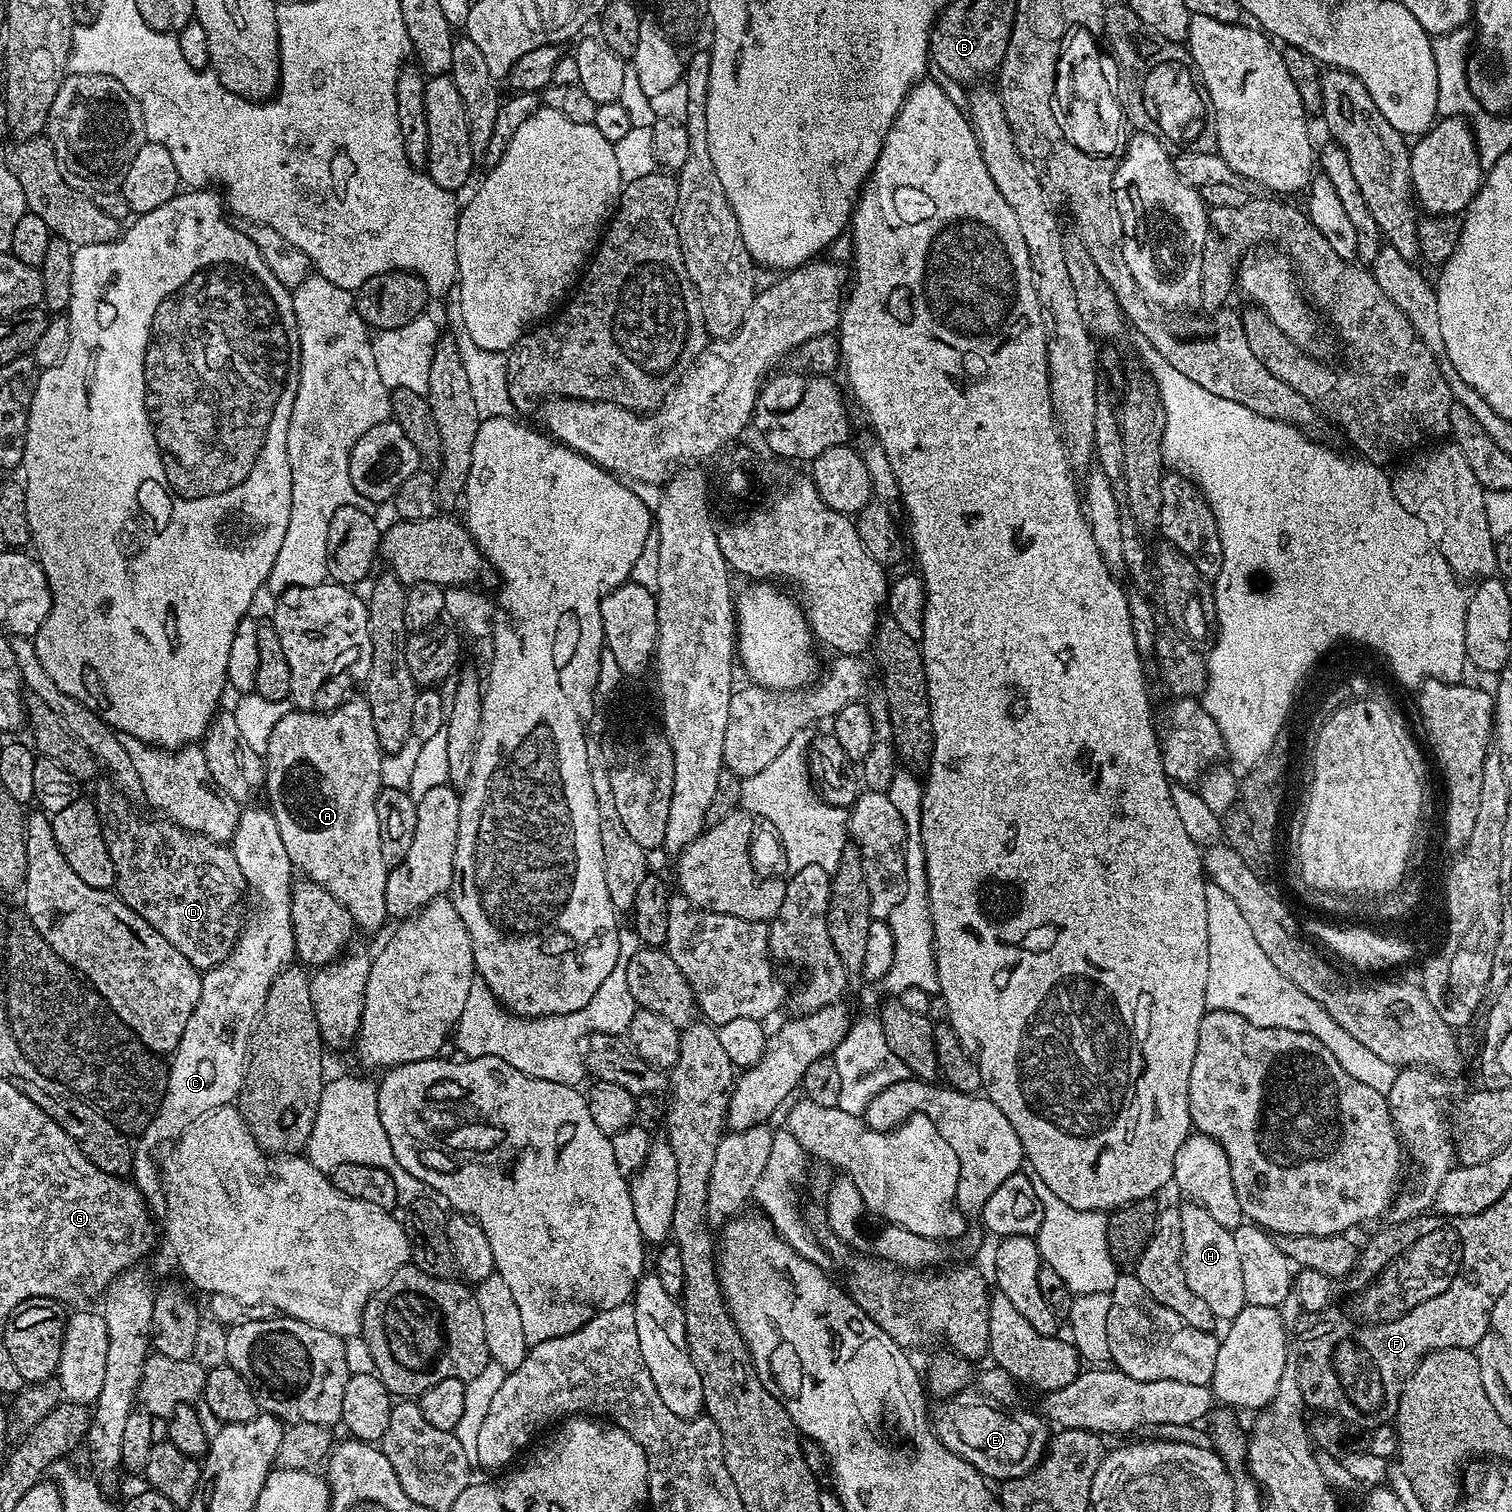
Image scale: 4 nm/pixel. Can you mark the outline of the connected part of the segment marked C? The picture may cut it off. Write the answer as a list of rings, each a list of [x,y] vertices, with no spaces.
[[[248,806],[241,811],[238,826],[230,841],[234,858],[238,858],[238,866],[242,866],[244,883],[250,893],[250,904],[252,900],[252,913],[243,921],[240,937],[236,939],[236,945],[228,957],[218,966],[209,968],[203,973],[200,1001],[194,1014],[190,1014],[190,1022],[186,1022],[182,1042],[176,1047],[176,1051],[171,1053],[172,1065],[169,1063],[166,1068],[168,1081],[166,1094],[162,1098],[162,1106],[158,1114],[154,1114],[150,1126],[146,1126],[146,1130],[140,1133],[138,1143],[132,1153],[131,1183],[135,1184],[136,1189],[144,1196],[148,1211],[153,1214],[165,1211],[166,1194],[162,1168],[157,1157],[156,1160],[152,1157],[152,1151],[159,1144],[171,1145],[191,1124],[198,1122],[198,1118],[202,1118],[207,1112],[213,1112],[222,1106],[232,1104],[239,1097],[244,1081],[246,1061],[250,1055],[250,1041],[256,1021],[260,1019],[262,1006],[266,1002],[266,994],[270,994],[270,986],[274,978],[278,978],[282,969],[289,967],[296,956],[294,930],[290,918],[290,898],[294,883],[294,869],[290,862],[290,854],[286,854],[286,846],[282,846],[282,834],[278,834],[278,822],[272,816],[271,811],[264,806],[252,807],[256,806]]]

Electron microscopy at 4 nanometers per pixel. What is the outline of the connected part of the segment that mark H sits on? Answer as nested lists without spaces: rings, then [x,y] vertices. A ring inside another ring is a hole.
[[[1184,1202],[1179,1205],[1182,1218],[1182,1270],[1186,1274],[1186,1282],[1206,1306],[1210,1306],[1210,1314],[1216,1316],[1217,1321],[1231,1322],[1245,1306],[1246,1289],[1242,1286],[1242,1265],[1238,1259],[1238,1250],[1234,1247],[1233,1229],[1218,1226],[1210,1214],[1199,1204]]]

